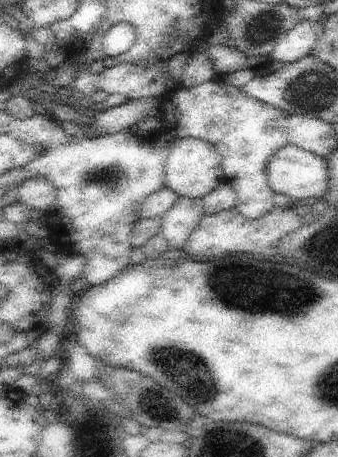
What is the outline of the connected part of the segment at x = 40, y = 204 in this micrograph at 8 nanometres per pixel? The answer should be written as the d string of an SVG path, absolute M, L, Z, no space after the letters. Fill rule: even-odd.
M35 176L21 184L16 200L25 203L31 210L39 209L48 213L57 203L57 191L51 181L43 176Z

